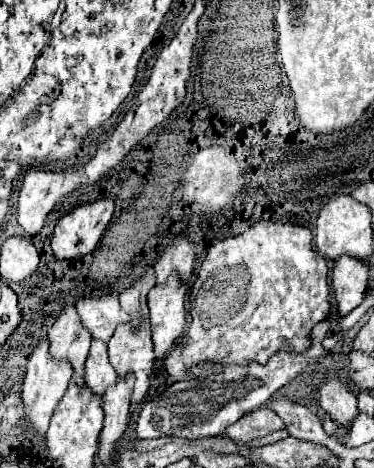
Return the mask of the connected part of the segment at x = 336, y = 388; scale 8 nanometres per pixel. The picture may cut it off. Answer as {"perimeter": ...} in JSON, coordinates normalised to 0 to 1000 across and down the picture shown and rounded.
{"perimeter":[[[874,806],[853,831],[853,865],[906,912],[928,912],[955,887],[955,853],[933,823],[901,806]]]}

